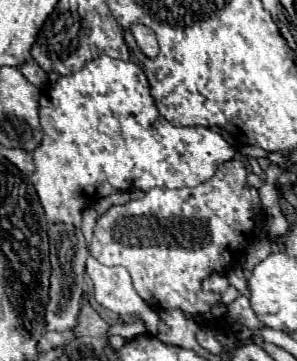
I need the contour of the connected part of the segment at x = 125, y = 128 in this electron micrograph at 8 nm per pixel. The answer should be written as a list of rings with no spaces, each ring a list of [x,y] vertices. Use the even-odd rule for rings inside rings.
[[[108,55],[88,61],[78,73],[58,77],[58,81],[42,93],[40,125],[44,139],[34,151],[36,171],[30,179],[46,211],[46,219],[50,223],[74,227],[80,227],[82,211],[96,201],[92,197],[108,197],[130,189],[148,191],[152,187],[198,187],[208,181],[224,161],[236,155],[236,147],[226,143],[220,133],[208,127],[176,127],[168,123],[158,113],[142,67],[132,61],[112,59]]]

